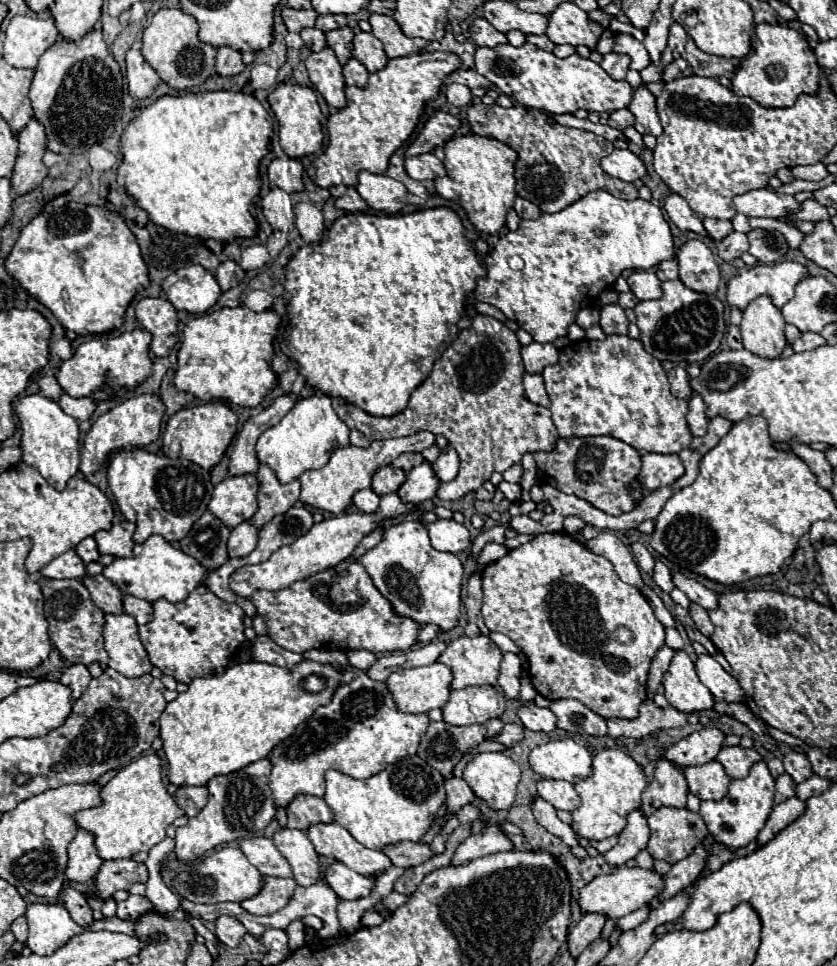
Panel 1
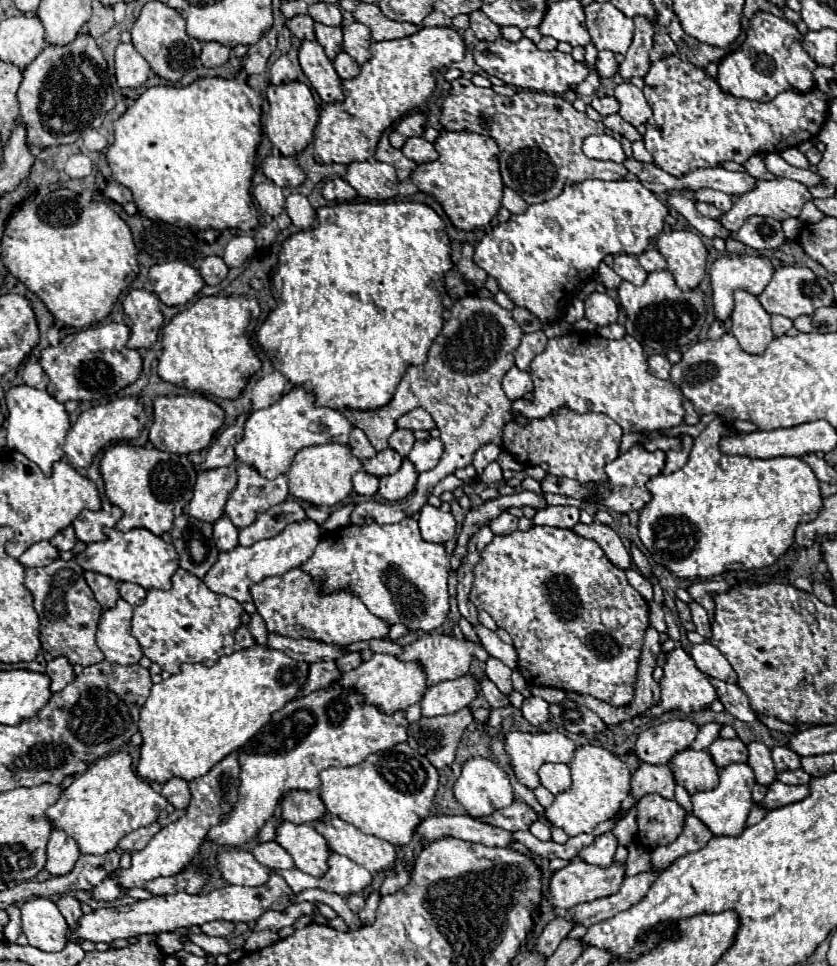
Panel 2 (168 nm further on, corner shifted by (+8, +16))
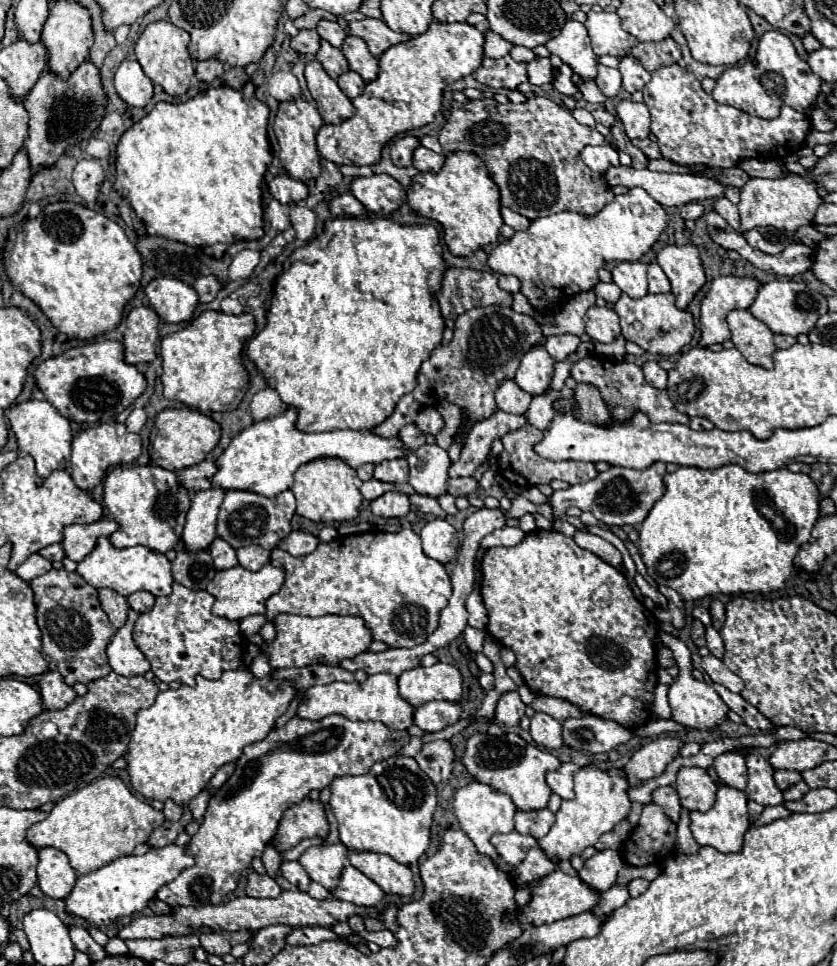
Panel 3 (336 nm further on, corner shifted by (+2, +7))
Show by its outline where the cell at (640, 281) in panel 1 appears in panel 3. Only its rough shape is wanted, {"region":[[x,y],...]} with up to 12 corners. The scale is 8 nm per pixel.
{"region":[[618,263],[612,281],[632,299],[648,293],[646,263]]}

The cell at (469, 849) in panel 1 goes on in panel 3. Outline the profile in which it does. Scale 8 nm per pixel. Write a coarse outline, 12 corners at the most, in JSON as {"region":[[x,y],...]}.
{"region":[[548,809],[516,813],[516,831],[542,839],[554,823]]}

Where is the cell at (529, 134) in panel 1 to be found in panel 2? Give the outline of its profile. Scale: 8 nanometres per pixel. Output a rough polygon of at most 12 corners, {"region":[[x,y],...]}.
{"region":[[466,78],[442,104],[444,130],[500,148],[506,188],[526,204],[564,186],[622,180],[590,160],[602,134],[558,94],[500,96]]}

